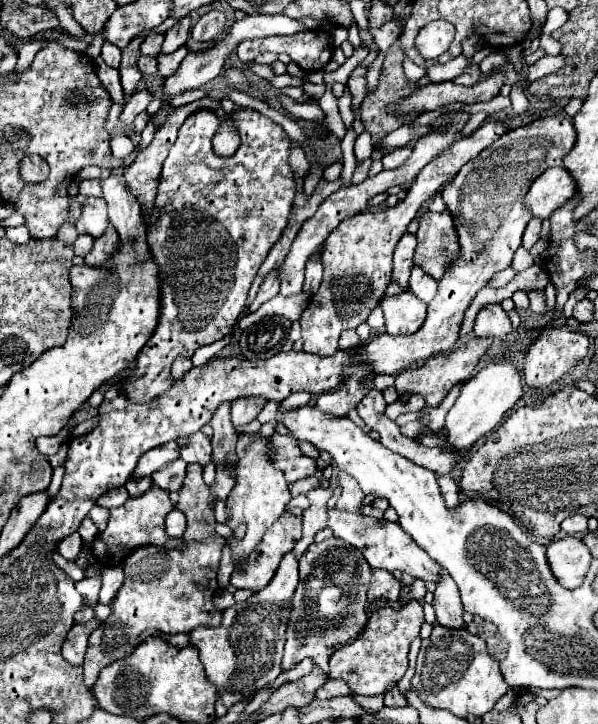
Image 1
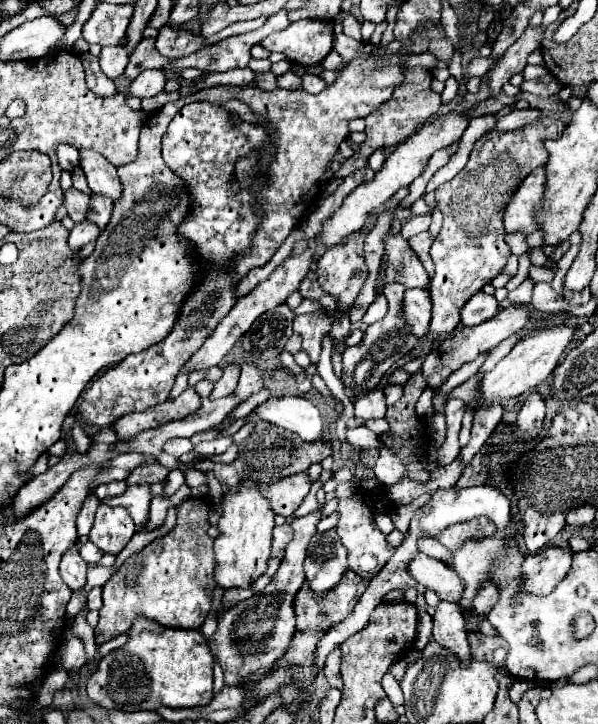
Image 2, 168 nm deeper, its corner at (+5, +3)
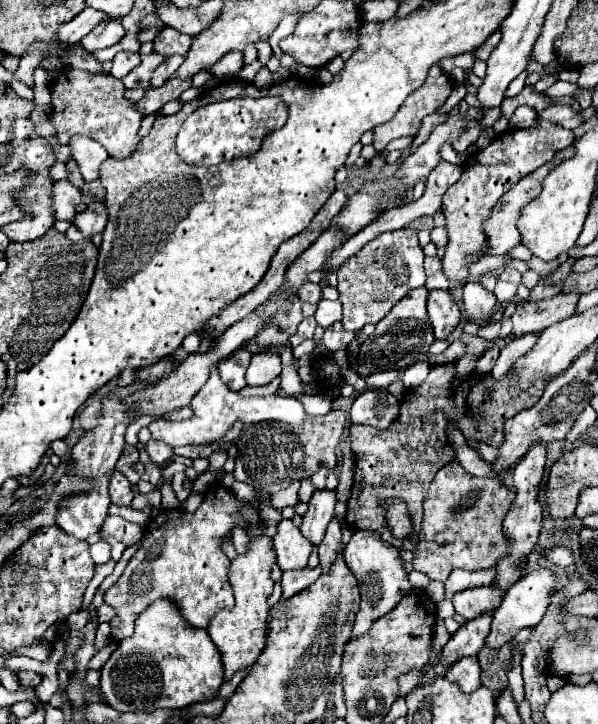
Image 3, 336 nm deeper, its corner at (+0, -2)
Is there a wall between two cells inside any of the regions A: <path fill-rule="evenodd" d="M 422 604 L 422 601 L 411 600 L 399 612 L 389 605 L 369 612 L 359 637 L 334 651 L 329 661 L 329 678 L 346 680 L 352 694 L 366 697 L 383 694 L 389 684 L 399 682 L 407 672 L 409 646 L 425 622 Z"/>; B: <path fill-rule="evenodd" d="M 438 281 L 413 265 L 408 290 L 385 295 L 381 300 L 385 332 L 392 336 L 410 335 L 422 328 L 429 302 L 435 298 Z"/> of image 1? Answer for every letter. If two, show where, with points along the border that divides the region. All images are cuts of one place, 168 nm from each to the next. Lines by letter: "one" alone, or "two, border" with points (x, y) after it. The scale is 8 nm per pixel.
A: one
B: two, border (408, 288), (417, 296), (427, 305)

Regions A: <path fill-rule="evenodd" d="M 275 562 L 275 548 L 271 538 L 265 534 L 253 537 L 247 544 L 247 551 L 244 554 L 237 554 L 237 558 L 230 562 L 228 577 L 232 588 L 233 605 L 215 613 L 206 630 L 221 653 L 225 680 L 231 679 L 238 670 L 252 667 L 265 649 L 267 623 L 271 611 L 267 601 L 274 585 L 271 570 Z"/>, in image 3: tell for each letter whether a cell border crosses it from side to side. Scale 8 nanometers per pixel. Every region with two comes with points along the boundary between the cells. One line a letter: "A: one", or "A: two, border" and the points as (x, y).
A: one

